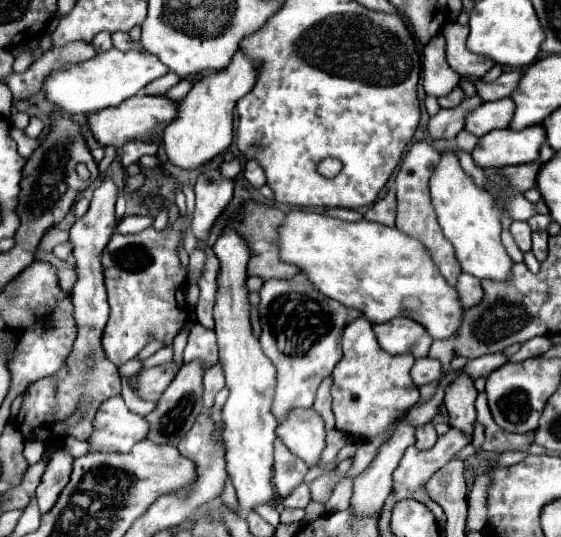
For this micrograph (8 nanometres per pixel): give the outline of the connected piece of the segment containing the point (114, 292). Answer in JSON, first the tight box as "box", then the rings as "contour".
{"box":[103,217,189,367],"contour":[[[183,217],[163,231],[149,227],[135,235],[115,233],[103,251],[103,275],[111,305],[103,333],[103,349],[117,367],[137,357],[151,339],[161,339],[171,345],[187,319],[185,287],[189,267],[181,265],[177,253],[181,229],[185,229]]]}

